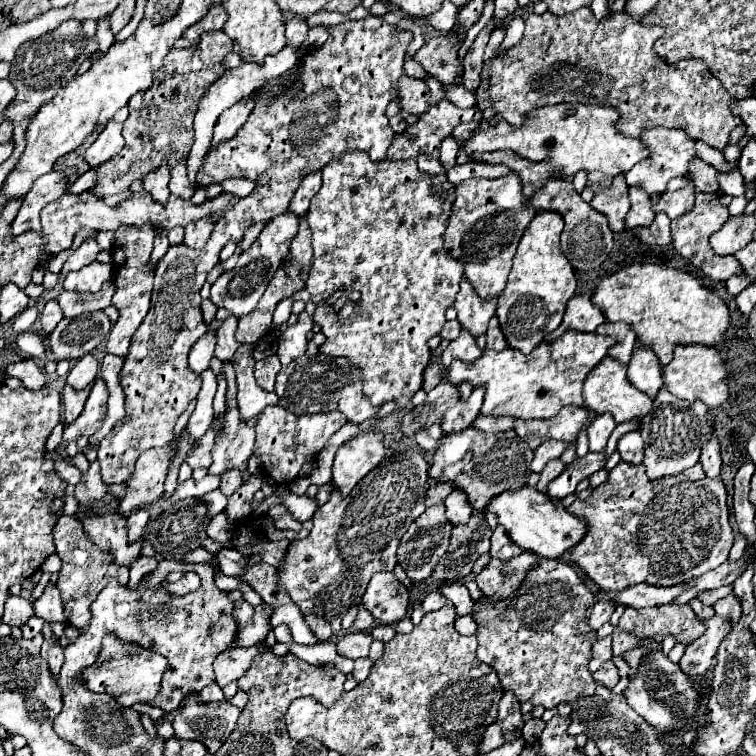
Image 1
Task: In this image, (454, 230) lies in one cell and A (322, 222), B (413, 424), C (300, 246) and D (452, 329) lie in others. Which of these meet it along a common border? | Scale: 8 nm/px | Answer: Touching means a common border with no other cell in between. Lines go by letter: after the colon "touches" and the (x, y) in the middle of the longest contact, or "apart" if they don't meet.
A: touches (444, 233)
B: apart
C: apart
D: apart

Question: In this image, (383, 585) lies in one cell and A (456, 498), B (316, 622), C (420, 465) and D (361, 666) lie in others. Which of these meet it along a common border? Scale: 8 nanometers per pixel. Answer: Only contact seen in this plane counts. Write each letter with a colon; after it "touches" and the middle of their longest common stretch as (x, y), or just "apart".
A: apart
B: apart
C: touches (370, 581)
D: apart

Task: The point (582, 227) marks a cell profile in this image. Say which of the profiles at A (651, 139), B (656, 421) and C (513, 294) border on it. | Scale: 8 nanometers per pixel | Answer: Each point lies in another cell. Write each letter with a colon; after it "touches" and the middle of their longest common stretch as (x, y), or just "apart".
A: apart
B: apart
C: touches (560, 235)

